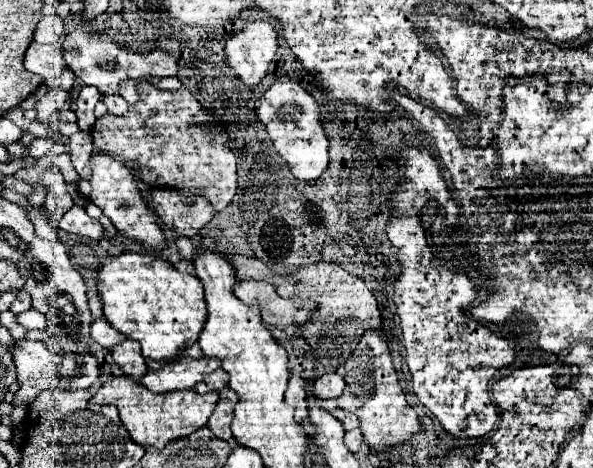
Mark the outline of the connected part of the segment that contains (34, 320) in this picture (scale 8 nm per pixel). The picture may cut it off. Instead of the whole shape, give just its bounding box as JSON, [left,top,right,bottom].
[16,308,46,330]

